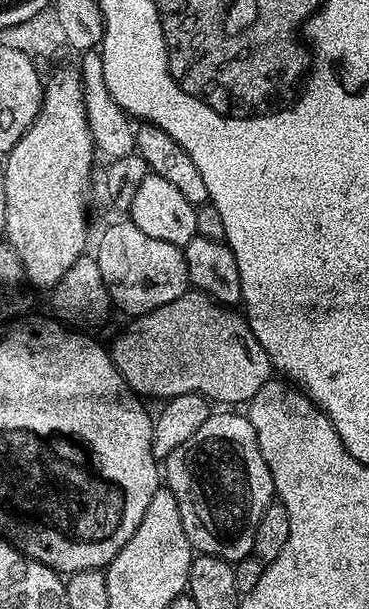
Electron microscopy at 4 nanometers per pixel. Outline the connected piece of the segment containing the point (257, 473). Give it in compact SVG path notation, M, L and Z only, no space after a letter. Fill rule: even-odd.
M211 413L210 418L200 424L200 429L191 438L184 440L176 452L166 457L164 482L172 496L176 496L184 532L198 554L211 554L231 564L253 555L256 524L260 524L260 516L264 516L264 508L270 506L275 493L272 472L260 452L256 432L245 413Z

